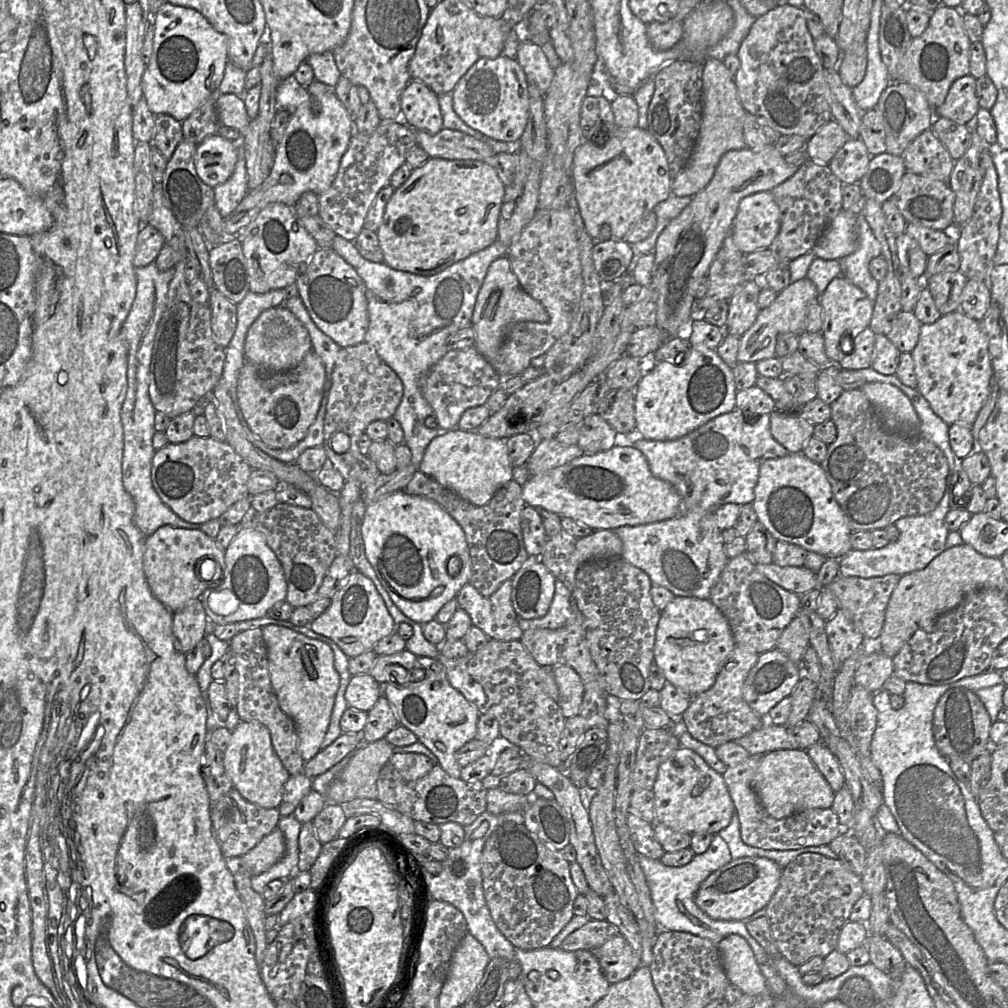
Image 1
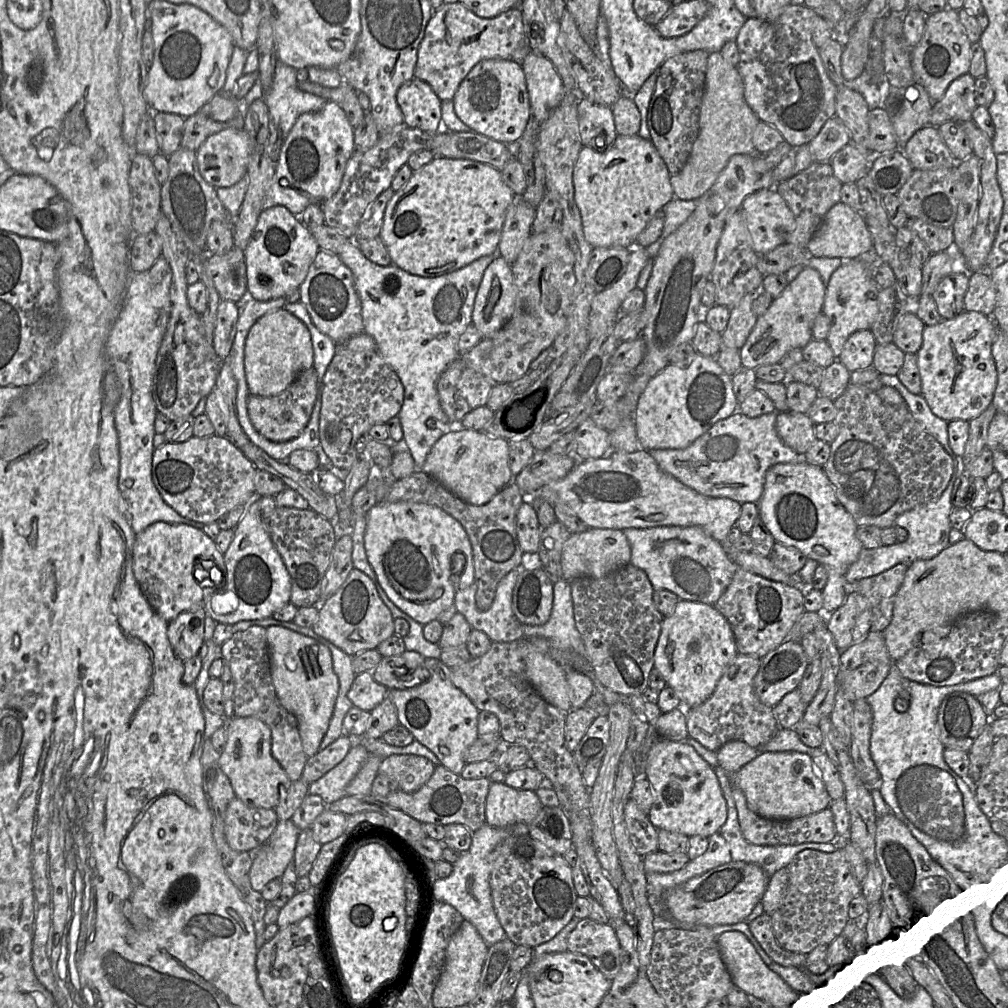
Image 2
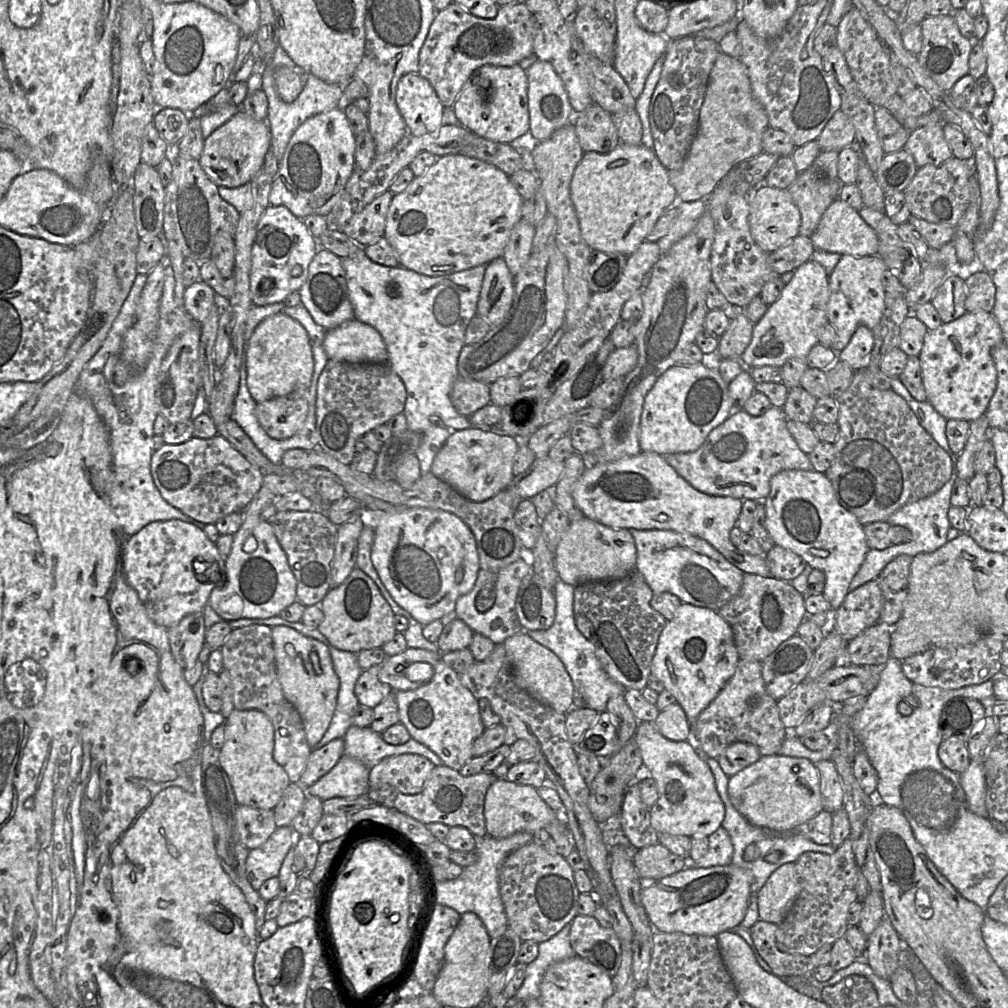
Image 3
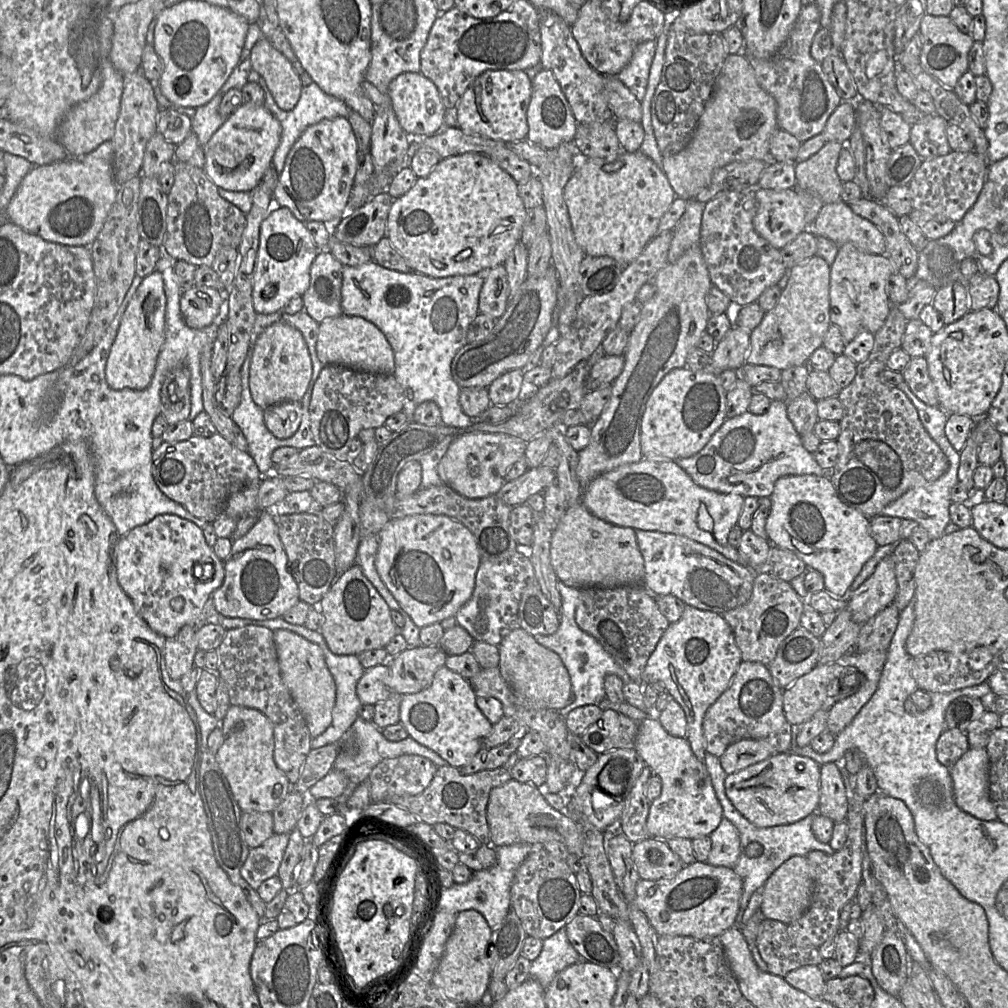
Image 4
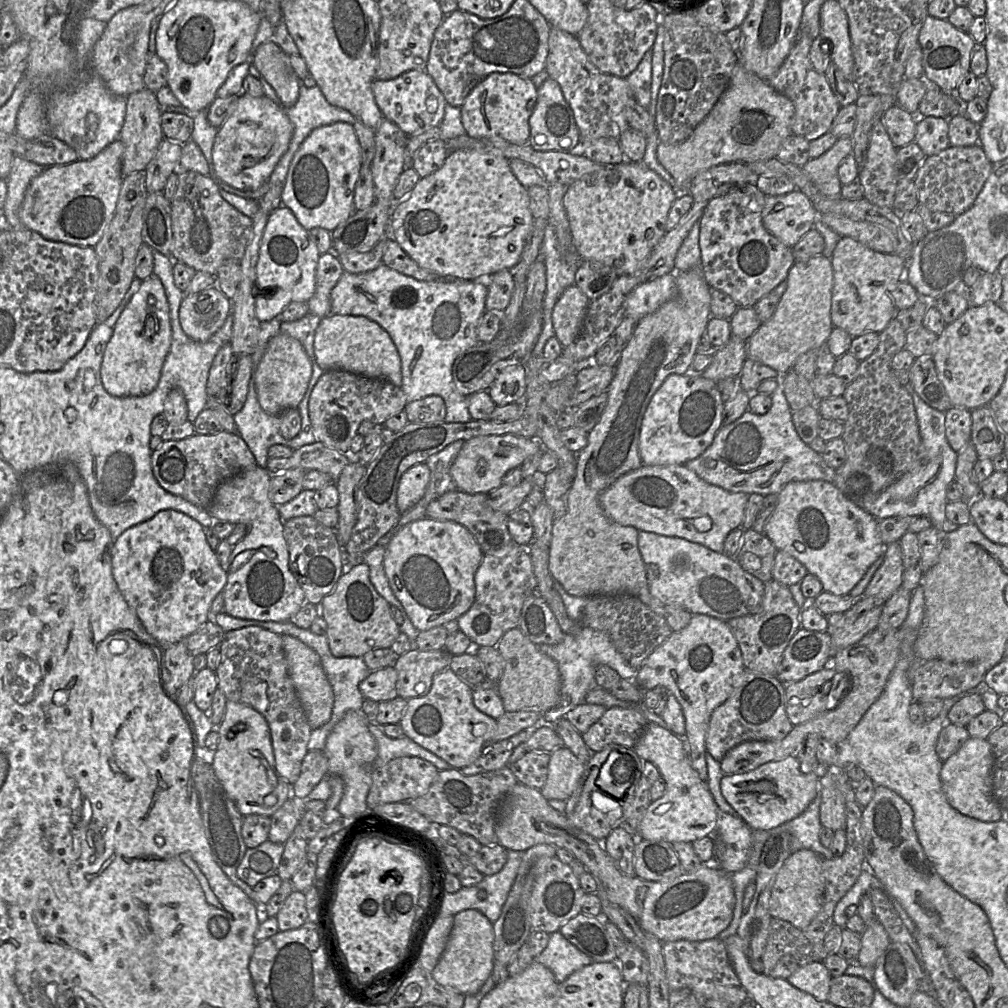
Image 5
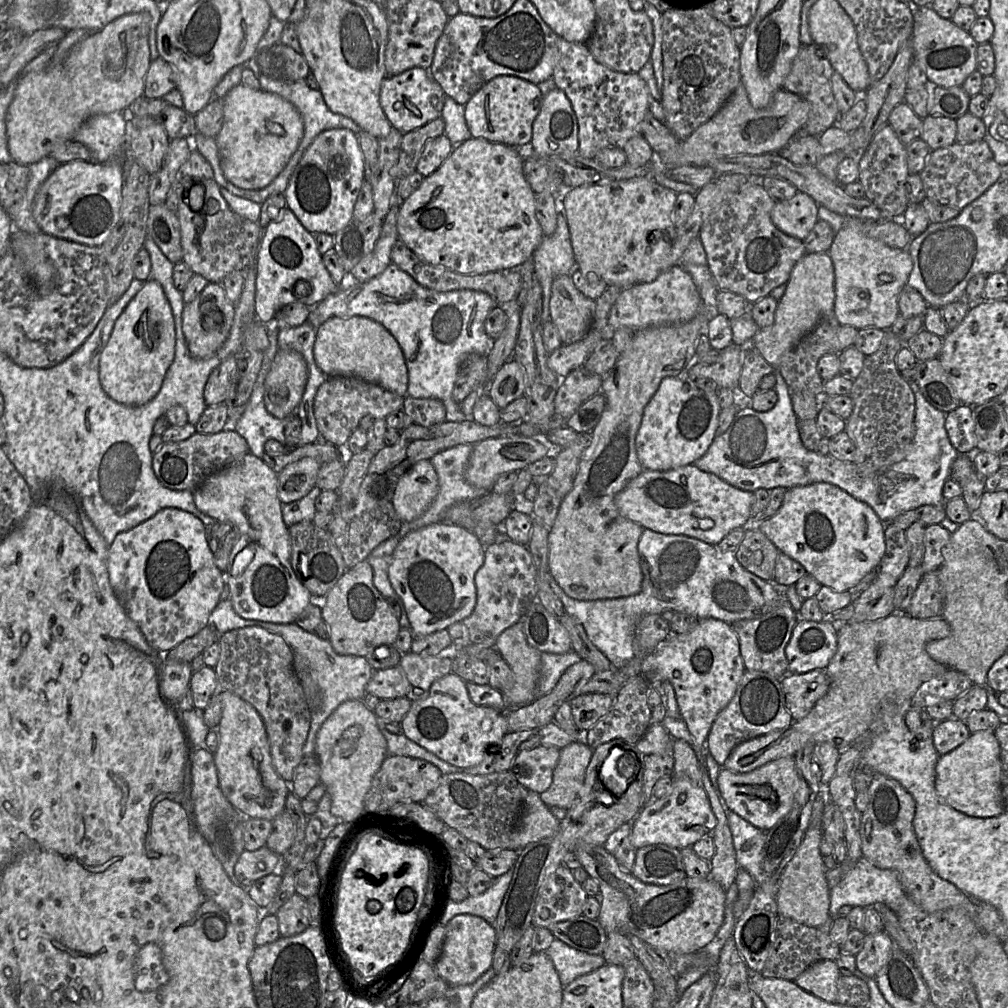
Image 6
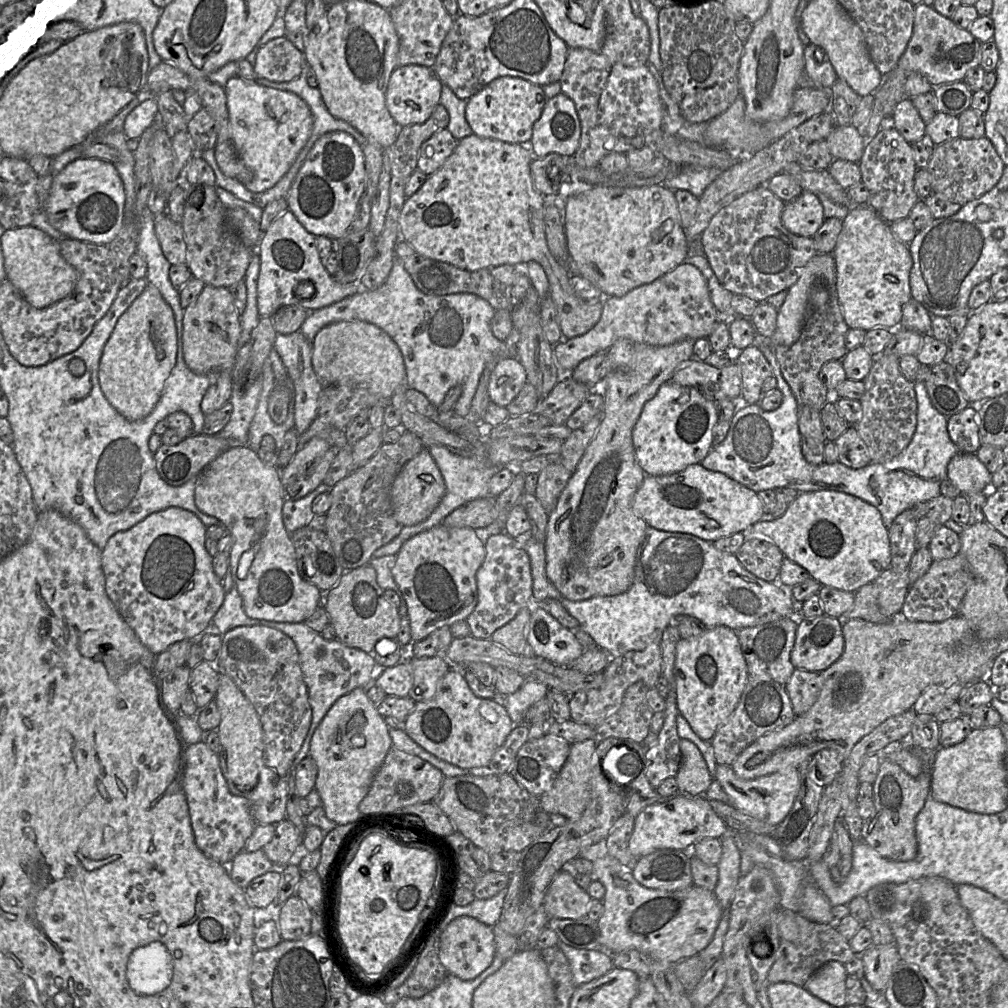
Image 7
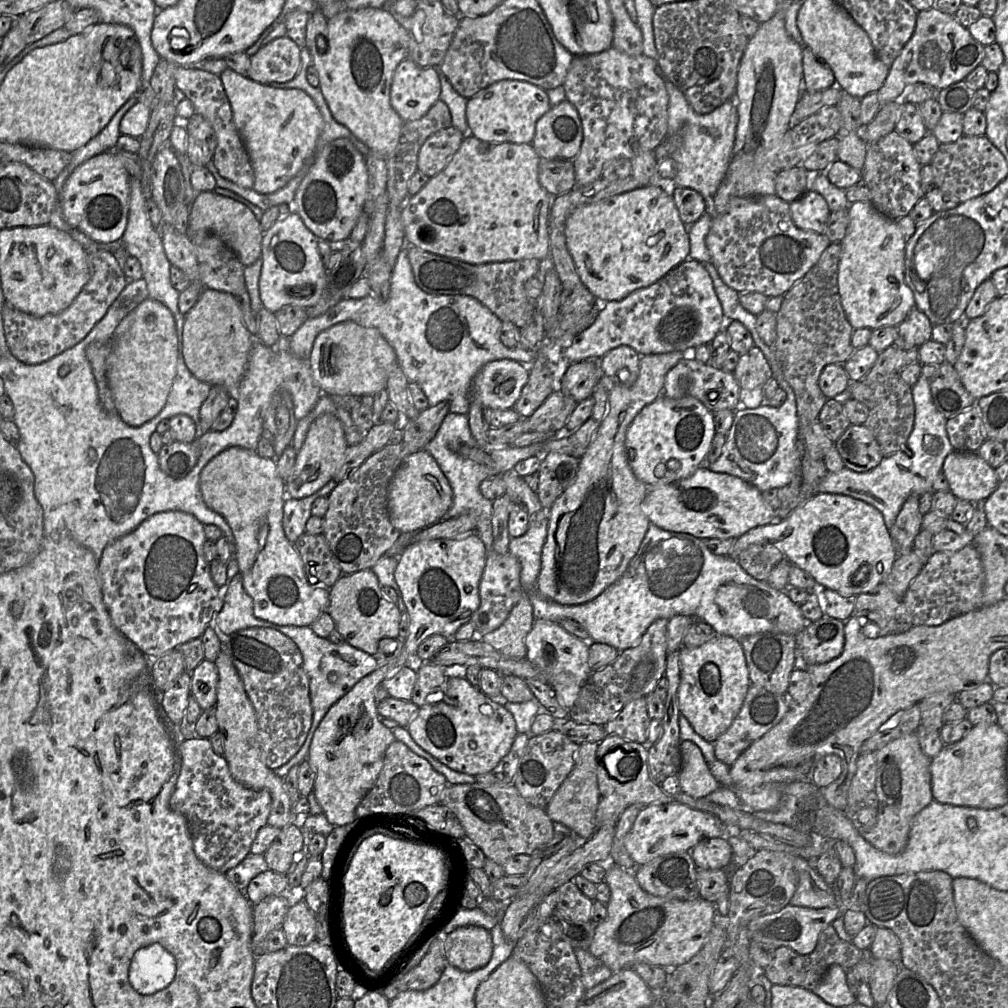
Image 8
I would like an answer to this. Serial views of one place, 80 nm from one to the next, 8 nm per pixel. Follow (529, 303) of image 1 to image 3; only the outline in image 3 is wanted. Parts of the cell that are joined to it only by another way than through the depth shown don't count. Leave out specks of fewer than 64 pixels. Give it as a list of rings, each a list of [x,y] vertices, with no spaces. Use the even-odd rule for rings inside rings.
[[[503,259],[488,263],[477,303],[477,315],[492,327],[500,324],[509,312],[514,297],[514,277]]]

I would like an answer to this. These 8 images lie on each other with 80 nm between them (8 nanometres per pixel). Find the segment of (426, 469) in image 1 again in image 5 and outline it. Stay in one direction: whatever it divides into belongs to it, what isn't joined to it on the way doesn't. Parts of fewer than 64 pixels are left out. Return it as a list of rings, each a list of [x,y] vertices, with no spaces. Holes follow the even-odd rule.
[[[513,434],[477,436],[464,442],[450,467],[450,475],[456,484],[457,490],[468,494],[488,494],[502,485],[502,479],[509,470],[520,467],[527,457],[543,450],[541,444],[536,439]]]

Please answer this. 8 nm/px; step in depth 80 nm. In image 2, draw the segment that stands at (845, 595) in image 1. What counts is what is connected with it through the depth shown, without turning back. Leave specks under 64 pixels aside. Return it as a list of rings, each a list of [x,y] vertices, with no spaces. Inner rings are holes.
[[[899,563],[876,576],[863,578],[853,583],[848,583],[846,581],[847,595],[856,592],[865,596],[869,601],[872,612],[871,631],[883,632],[890,624],[893,615],[895,596],[903,583],[908,566],[907,564]]]

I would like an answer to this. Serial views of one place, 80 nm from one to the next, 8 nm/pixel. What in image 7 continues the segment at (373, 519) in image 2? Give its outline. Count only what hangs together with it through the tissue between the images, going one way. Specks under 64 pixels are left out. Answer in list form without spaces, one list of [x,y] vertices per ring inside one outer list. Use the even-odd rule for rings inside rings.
[[[439,524],[408,539],[397,553],[392,576],[406,601],[412,642],[466,619],[478,604],[476,575],[486,558],[485,542],[471,528]]]

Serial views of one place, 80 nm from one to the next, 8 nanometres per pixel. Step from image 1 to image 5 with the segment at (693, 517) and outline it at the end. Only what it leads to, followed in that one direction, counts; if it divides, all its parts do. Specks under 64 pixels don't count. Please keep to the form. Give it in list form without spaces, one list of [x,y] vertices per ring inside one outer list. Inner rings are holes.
[[[782,375],[775,380],[778,386],[771,394],[772,406],[767,413],[757,415],[748,409],[731,424],[723,425],[710,446],[685,466],[709,484],[748,495],[778,494],[790,482],[826,481],[832,475],[831,467],[799,437],[792,421],[793,411],[784,394]],[[639,531],[638,549],[645,564],[651,595],[663,605],[678,605],[694,614],[724,621],[756,614],[762,606],[765,583],[745,571],[735,556],[715,552],[680,537]]]

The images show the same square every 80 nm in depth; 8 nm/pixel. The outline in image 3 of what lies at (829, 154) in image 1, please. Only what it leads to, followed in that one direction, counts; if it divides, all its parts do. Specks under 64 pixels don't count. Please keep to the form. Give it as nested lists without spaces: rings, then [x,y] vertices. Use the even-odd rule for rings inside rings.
[[[838,109],[817,138],[821,151],[840,151],[854,146],[855,129],[849,117]]]

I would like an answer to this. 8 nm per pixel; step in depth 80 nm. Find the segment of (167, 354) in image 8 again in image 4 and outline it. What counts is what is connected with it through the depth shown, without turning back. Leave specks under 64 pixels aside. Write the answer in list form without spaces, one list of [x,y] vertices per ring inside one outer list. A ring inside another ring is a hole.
[[[155,269],[142,279],[121,318],[105,367],[106,382],[111,389],[143,390],[150,384],[165,339],[165,310],[163,277]]]

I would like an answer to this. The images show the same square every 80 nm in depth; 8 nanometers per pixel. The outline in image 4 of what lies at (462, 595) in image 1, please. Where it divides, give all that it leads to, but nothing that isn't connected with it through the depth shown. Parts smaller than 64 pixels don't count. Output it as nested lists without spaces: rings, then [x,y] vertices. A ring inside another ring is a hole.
[[[517,550],[509,558],[499,563],[481,560],[476,573],[473,594],[455,615],[457,624],[463,627],[471,635],[474,641],[483,641],[498,646],[502,639],[510,632],[521,628],[518,616],[521,597],[524,589],[534,582],[535,574],[531,560]],[[480,598],[485,598],[486,600],[484,609],[480,609]],[[479,613],[483,613],[488,620],[488,626],[485,633],[477,632],[474,626]]]

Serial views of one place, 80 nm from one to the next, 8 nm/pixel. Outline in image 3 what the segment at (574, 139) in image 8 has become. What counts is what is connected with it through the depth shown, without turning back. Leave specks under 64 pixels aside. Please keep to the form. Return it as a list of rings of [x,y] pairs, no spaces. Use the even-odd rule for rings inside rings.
[[[537,59],[526,71],[528,79],[529,134],[532,141],[548,139],[556,130],[573,122],[574,111],[561,78],[552,64]]]

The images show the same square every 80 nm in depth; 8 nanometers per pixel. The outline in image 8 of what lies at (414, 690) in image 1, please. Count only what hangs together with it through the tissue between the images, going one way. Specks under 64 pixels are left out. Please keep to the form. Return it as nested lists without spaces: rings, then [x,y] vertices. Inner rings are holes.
[[[465,677],[446,680],[442,702],[423,706],[407,726],[413,740],[449,768],[470,775],[487,773],[505,757],[518,734],[516,721],[503,705],[474,687]]]

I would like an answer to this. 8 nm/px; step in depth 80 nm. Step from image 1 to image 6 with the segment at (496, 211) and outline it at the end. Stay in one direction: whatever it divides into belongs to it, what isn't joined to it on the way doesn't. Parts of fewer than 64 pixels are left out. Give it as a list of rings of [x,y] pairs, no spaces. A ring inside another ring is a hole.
[[[473,137],[464,141],[461,144],[455,145],[451,154],[446,159],[446,161],[442,164],[442,166],[439,167],[439,169],[436,170],[431,175],[424,178],[420,187],[412,195],[410,195],[406,200],[401,202],[400,211],[399,211],[398,220],[397,220],[399,240],[403,241],[424,262],[431,264],[431,265],[442,265],[454,272],[464,274],[464,275],[478,275],[478,274],[486,274],[486,273],[491,273],[491,272],[508,272],[508,271],[514,271],[514,269],[517,269],[517,268],[519,269],[519,267],[526,260],[533,257],[535,250],[538,248],[538,246],[540,245],[544,237],[541,225],[539,224],[537,217],[536,217],[535,192],[532,190],[531,186],[529,185],[529,183],[526,181],[524,177],[523,162],[525,158],[520,153],[519,148],[528,148],[528,147],[511,147],[511,146],[504,145],[501,143],[491,142],[483,138],[473,138]]]

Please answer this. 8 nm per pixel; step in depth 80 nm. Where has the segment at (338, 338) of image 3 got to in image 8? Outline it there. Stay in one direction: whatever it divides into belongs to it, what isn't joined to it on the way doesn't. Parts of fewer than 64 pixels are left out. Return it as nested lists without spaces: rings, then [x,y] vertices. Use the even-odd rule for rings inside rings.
[[[345,321],[320,332],[312,346],[309,365],[321,391],[329,396],[374,396],[386,389],[390,372],[399,365],[394,349],[375,328]]]

